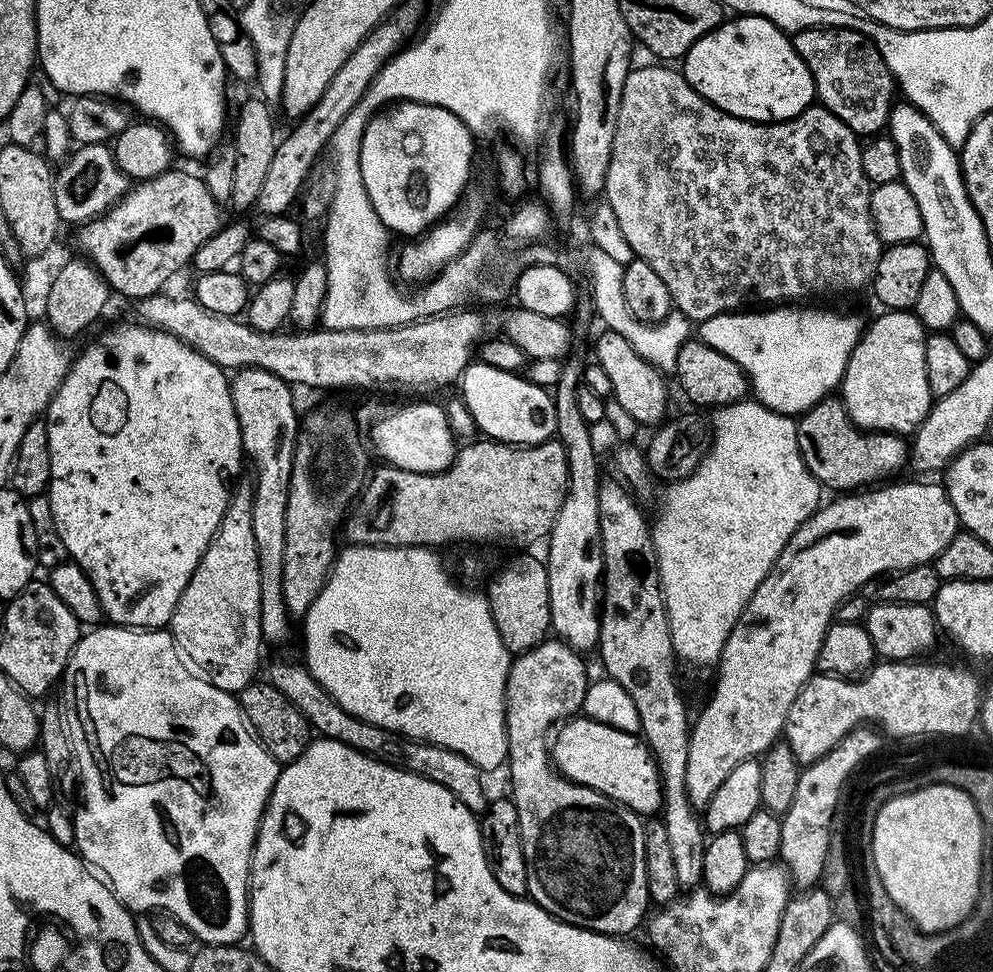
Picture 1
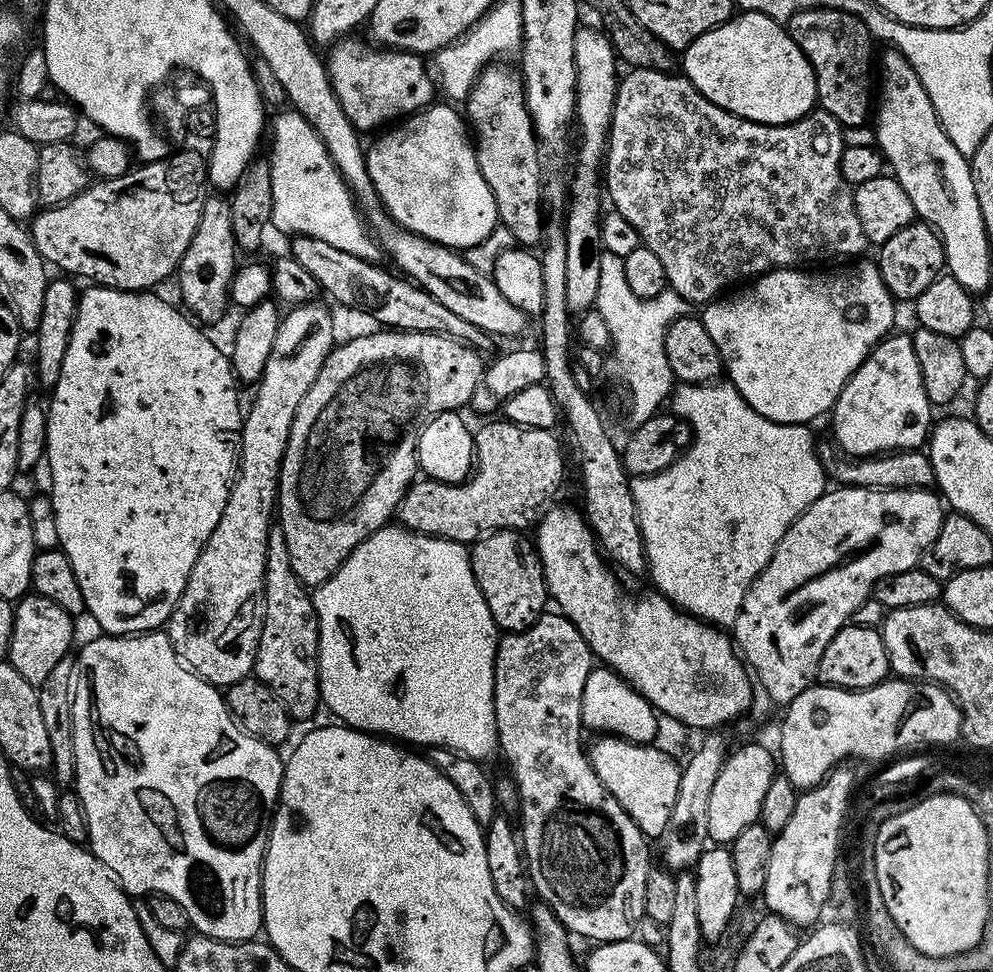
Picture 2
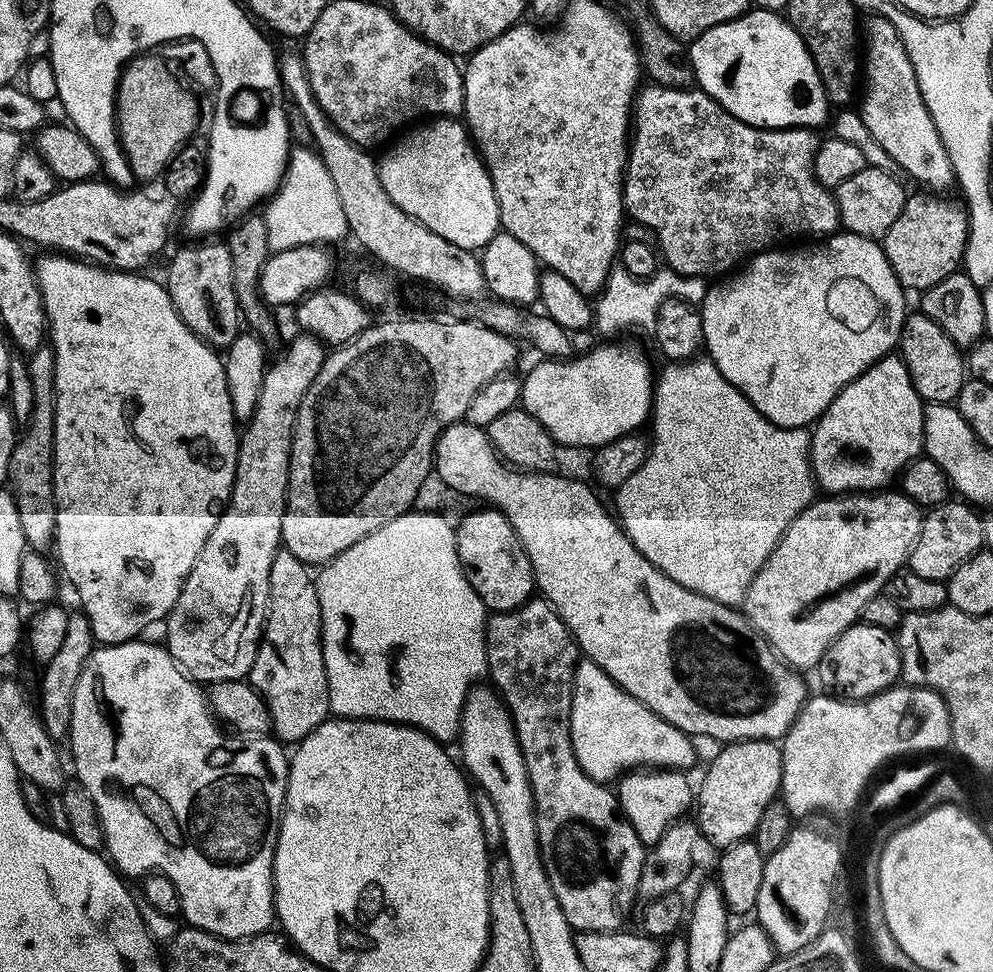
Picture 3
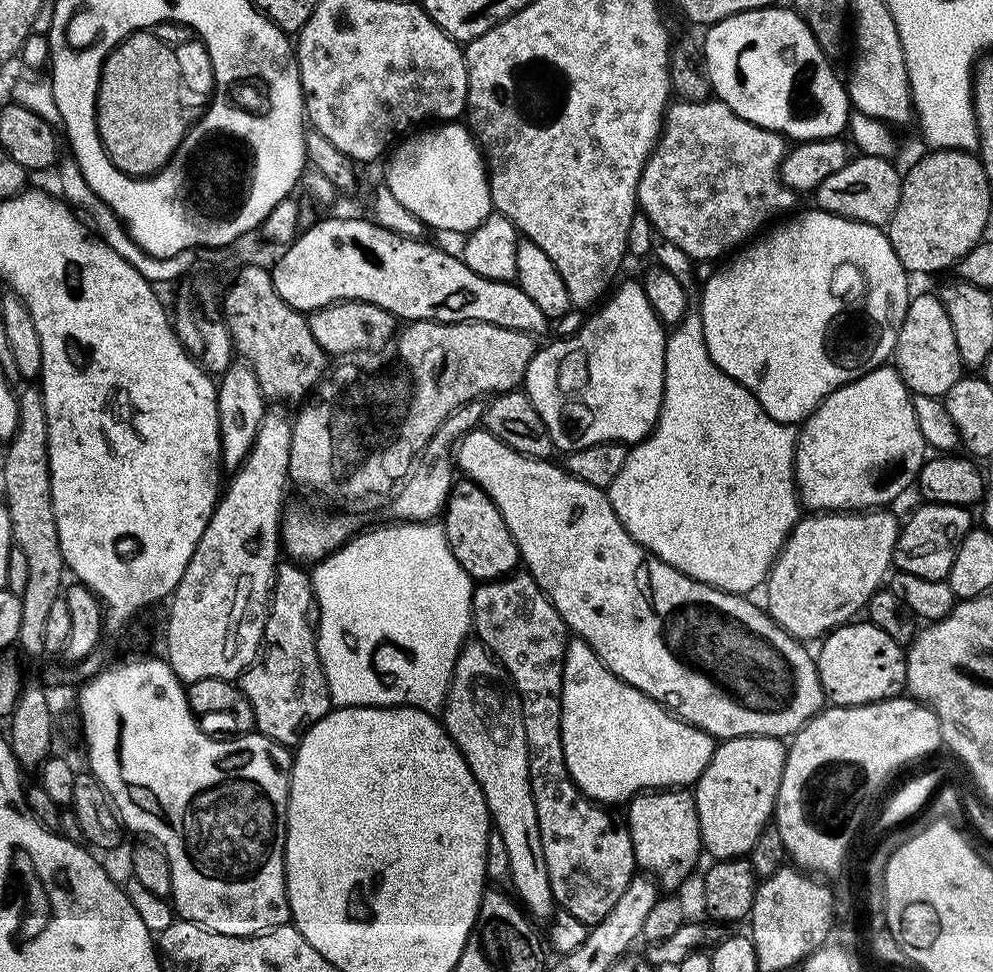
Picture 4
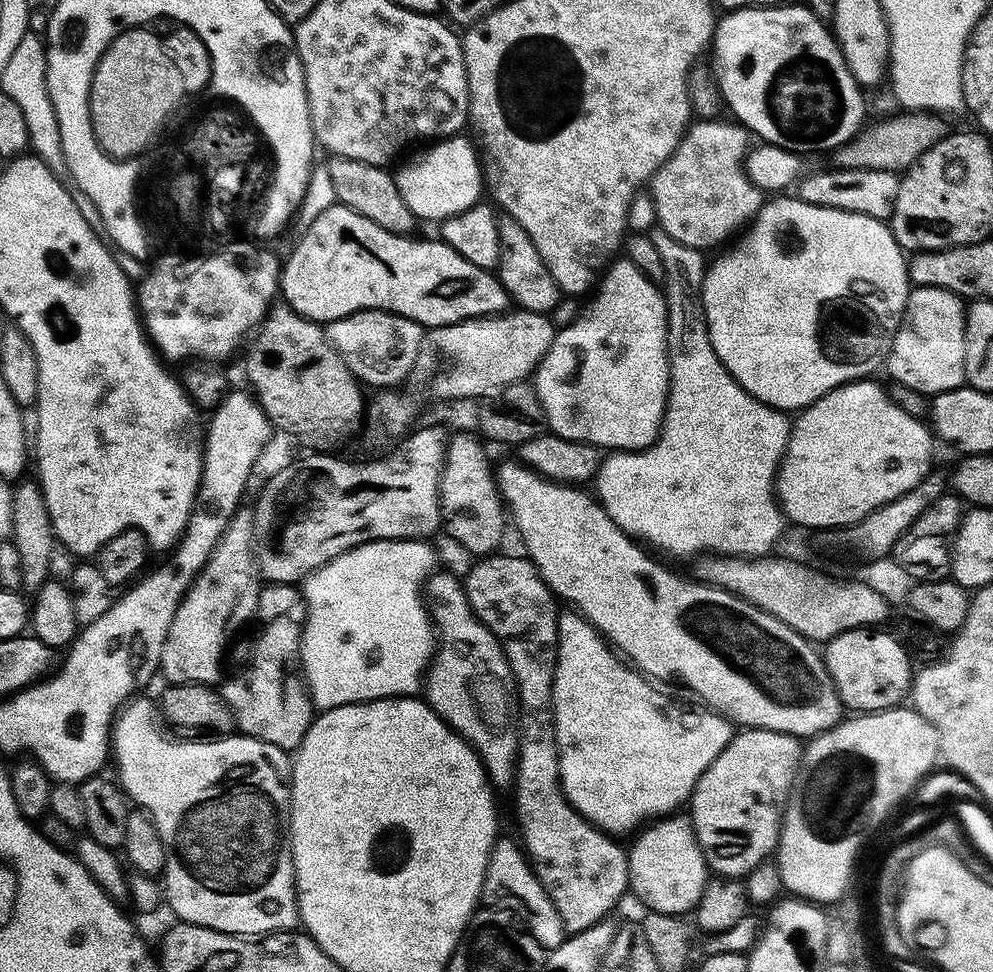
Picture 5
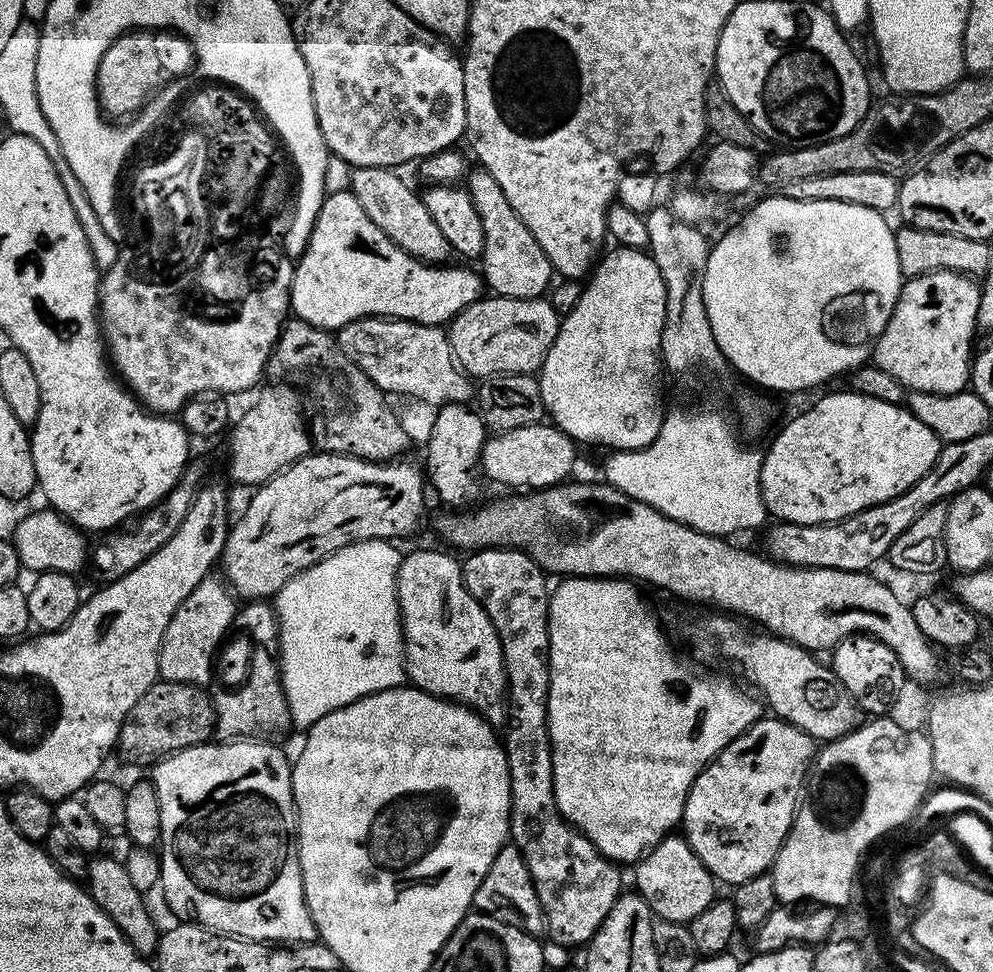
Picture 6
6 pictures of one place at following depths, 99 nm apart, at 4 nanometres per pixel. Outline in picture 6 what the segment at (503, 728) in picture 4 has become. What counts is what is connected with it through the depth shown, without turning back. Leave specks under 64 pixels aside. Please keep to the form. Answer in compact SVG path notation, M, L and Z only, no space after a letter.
M412 552L400 561L400 569L396 575L396 601L400 607L400 627L404 630L404 674L410 681L411 687L420 688L431 696L441 696L444 700L450 700L458 704L467 704L475 712L479 712L489 724L500 726L506 720L506 693L508 691L508 679L504 673L504 659L502 658L502 646L490 618L484 607L468 593L468 587L464 585L464 570L459 559L447 556L444 552Z

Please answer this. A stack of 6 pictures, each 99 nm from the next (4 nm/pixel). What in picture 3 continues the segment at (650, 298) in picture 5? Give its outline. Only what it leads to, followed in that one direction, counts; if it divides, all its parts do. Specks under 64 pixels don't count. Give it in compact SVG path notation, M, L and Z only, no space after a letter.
M616 342L597 343L595 348L571 359L541 359L541 364L534 365L528 377L523 377L519 403L552 435L557 445L569 444L572 448L595 450L628 432L643 429L643 424L645 427L652 410L654 368L652 372L647 358L638 349L628 344L612 343Z

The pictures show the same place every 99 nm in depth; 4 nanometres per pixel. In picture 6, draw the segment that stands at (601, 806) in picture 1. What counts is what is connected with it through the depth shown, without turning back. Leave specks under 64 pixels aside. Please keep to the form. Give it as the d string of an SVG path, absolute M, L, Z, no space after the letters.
M478 548L467 553L468 557L463 557L462 567L464 570L464 585L468 587L468 593L480 603L486 610L486 614L490 618L490 622L494 626L494 630L500 639L502 646L502 658L504 659L504 673L508 679L508 691L506 693L506 723L502 728L502 743L504 745L504 753L506 754L506 762L510 770L510 833L511 843L515 844L516 848L522 854L522 858L526 858L526 866L530 870L530 878L534 882L534 890L538 894L538 902L542 906L542 914L544 915L544 932L556 944L561 944L564 948L572 948L575 944L580 946L587 945L591 940L592 935L598 930L598 926L602 926L602 922L606 918L606 914L610 914L610 906L614 906L614 902L622 894L620 888L620 872L621 869L615 863L600 853L594 846L594 842L590 842L573 824L568 823L568 820L561 814L556 805L554 798L554 778L552 777L552 739L548 733L548 687L550 686L550 674L548 673L548 598L550 595L550 584L547 584L546 573L527 552L518 548Z

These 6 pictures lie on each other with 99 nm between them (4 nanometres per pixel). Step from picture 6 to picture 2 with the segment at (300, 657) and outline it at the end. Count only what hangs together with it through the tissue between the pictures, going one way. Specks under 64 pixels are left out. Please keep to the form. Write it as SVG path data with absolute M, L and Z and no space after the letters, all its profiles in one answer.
M403 526L392 527L379 528L372 536L367 536L340 563L340 569L326 583L315 589L312 596L312 604L316 608L316 617L320 623L320 698L323 707L325 709L328 707L336 715L333 717L339 723L349 728L357 728L360 732L395 738L412 746L425 744L425 749L428 750L449 748L460 756L469 756L471 760L487 761L487 756L492 751L495 753L498 748L494 718L494 662L501 633L490 614L490 606L486 606L486 598L482 598L482 590L474 578L469 549L453 540L443 540L437 536L421 536L419 532L410 532Z

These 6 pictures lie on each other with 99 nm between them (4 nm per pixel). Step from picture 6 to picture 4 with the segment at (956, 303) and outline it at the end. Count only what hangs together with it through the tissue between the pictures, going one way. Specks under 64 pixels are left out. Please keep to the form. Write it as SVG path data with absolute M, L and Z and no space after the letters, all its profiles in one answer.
M913 295L909 299L906 318L898 330L894 367L913 394L942 398L950 386L961 379L962 365L958 358L958 342L954 342L954 326L950 326L950 314L946 314L939 295Z

